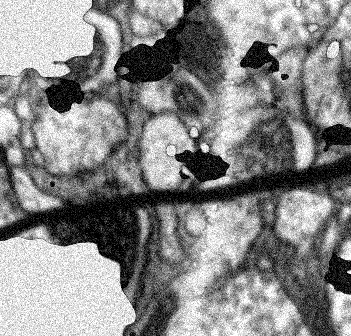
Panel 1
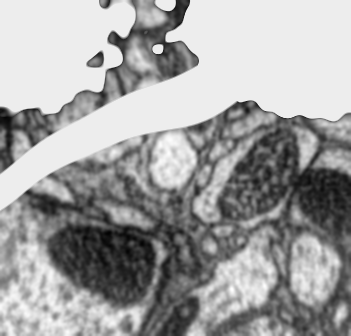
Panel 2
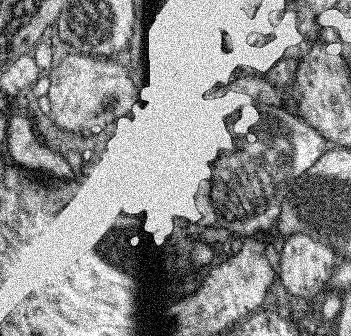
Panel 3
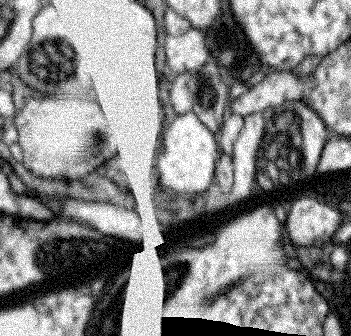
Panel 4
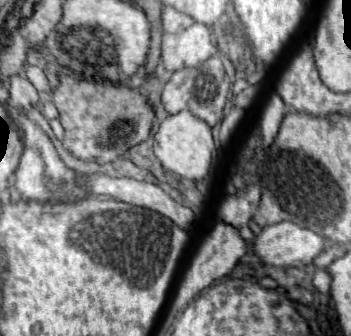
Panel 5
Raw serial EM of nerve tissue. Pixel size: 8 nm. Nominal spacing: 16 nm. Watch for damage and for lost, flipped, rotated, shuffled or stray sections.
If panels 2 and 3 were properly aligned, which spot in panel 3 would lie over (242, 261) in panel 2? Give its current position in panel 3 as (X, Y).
(238, 265)

